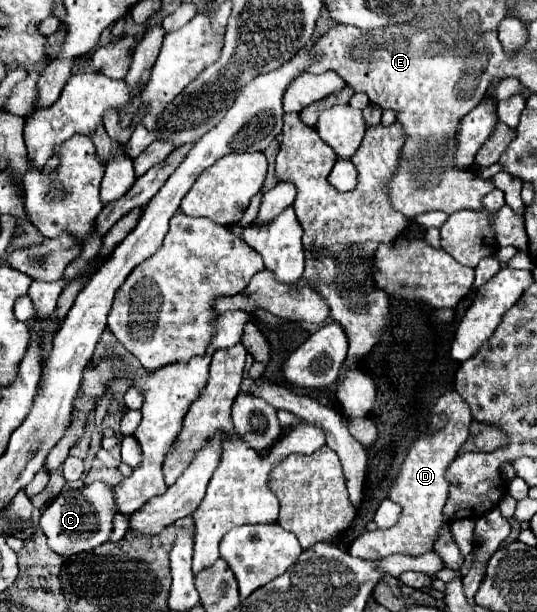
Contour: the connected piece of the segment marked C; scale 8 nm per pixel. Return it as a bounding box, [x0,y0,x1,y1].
[40,482,116,556]

